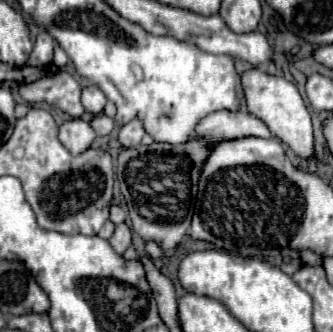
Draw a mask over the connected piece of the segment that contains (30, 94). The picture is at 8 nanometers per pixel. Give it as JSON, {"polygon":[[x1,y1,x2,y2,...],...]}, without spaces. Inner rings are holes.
{"polygon":[[64,70,42,76,34,82,22,82,18,92,24,102,46,102,70,114,72,118,80,118,84,114,84,106,80,104,82,86,72,74]]}

